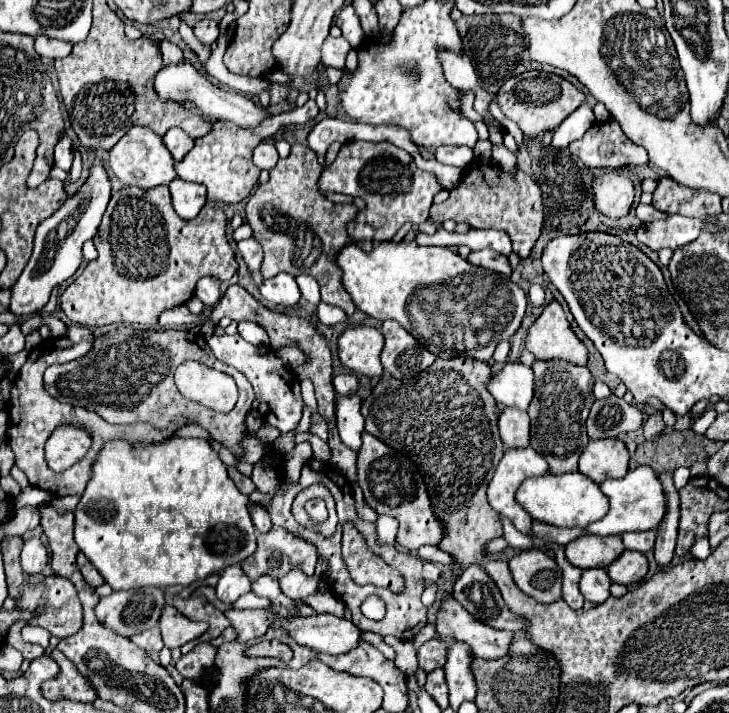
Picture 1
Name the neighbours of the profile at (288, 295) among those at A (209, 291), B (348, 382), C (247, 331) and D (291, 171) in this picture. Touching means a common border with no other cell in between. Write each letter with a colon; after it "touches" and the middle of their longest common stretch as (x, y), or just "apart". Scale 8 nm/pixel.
A: apart
B: apart
C: apart
D: touches (280, 273)

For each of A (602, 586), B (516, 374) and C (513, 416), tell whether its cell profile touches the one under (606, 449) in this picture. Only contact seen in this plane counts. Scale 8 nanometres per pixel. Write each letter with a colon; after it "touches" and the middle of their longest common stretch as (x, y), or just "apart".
A: apart
B: apart
C: apart

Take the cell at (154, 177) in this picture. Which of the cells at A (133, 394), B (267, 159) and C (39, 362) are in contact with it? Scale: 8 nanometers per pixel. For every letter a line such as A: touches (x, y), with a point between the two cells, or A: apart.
A: apart
B: apart
C: apart

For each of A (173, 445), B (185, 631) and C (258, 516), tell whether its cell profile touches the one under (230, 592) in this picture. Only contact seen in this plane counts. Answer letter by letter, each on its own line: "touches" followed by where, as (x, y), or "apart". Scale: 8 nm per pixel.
A: touches (230, 565)
B: apart
C: apart

